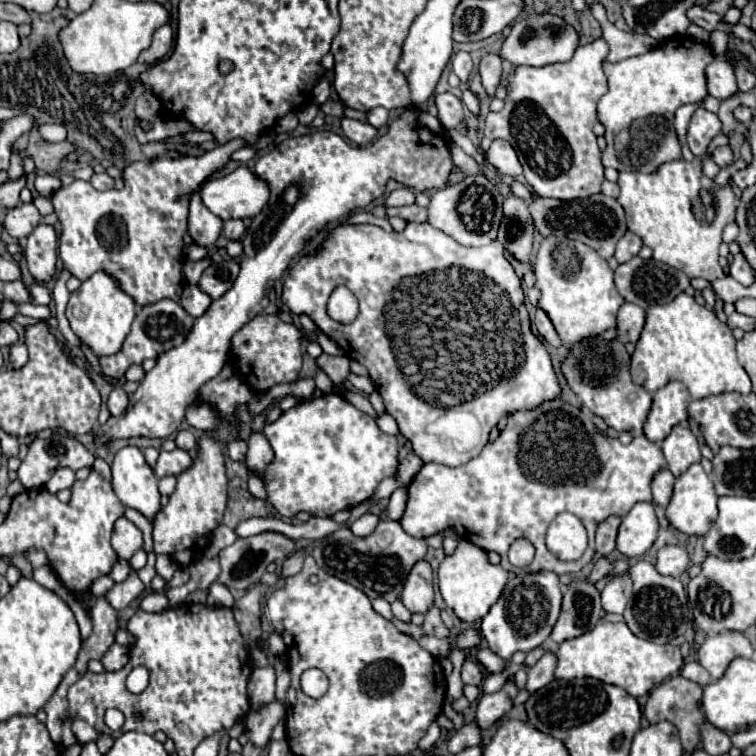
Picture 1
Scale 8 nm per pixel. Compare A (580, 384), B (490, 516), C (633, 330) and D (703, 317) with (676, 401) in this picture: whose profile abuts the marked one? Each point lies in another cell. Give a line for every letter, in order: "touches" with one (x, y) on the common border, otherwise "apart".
A: touches (648, 413)
B: touches (650, 439)
C: apart
D: touches (680, 382)

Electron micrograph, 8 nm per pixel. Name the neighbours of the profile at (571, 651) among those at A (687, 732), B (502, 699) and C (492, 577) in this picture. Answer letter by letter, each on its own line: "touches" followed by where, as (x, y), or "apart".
A: touches (663, 680)
B: apart
C: apart

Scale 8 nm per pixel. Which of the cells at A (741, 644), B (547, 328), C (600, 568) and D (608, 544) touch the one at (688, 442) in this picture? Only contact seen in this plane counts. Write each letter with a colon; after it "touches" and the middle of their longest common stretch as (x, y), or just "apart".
A: apart
B: apart
C: apart
D: apart

